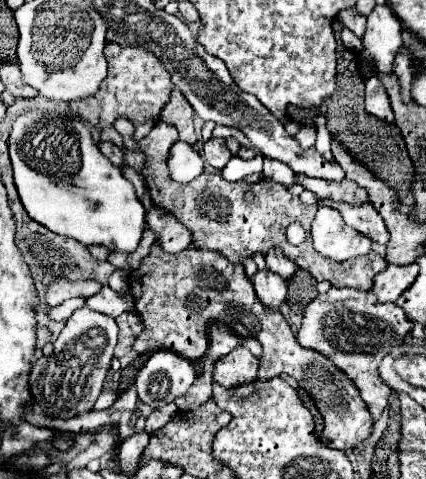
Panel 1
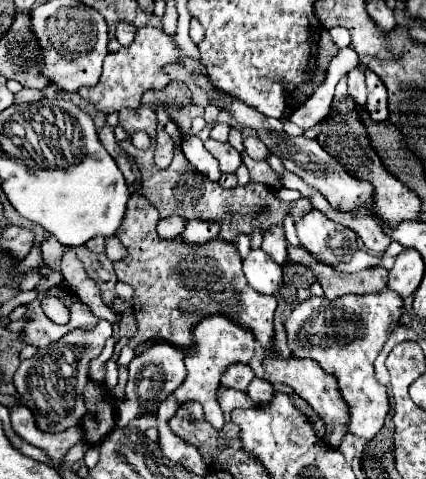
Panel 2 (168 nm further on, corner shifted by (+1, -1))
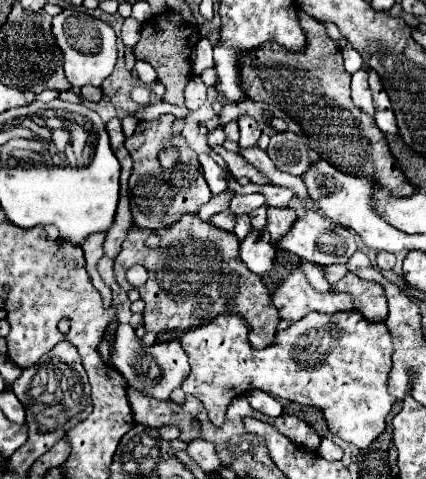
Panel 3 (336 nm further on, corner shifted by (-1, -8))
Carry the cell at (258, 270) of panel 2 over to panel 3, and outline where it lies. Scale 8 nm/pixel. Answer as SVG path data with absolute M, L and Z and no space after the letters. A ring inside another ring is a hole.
M267 230L249 232L249 236L241 242L241 260L245 262L245 266L251 272L255 272L257 276L263 278L273 270L275 248L271 246L271 242L267 238L261 238L261 236L269 236Z

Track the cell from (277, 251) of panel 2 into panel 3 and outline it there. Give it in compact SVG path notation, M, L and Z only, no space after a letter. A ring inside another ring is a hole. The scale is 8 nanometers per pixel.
M269 208L267 210L265 230L271 234L273 246L277 246L277 240L281 240L291 230L295 220L297 220L297 214L291 208Z

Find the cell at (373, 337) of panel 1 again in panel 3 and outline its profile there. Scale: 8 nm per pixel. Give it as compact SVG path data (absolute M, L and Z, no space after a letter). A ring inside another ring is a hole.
M357 310L335 314L311 312L291 324L287 330L281 330L281 344L271 344L265 350L251 348L247 340L247 326L237 314L221 314L205 326L185 332L181 336L181 346L187 352L191 364L191 374L185 378L181 388L185 394L191 394L205 404L209 420L215 426L221 426L225 422L227 406L235 396L241 396L249 390L263 390L271 396L319 408L325 414L333 436L339 436L357 448L367 448L385 430L385 418L389 416L395 402L387 392L387 374L391 368L393 352L391 334L385 322L371 322Z

